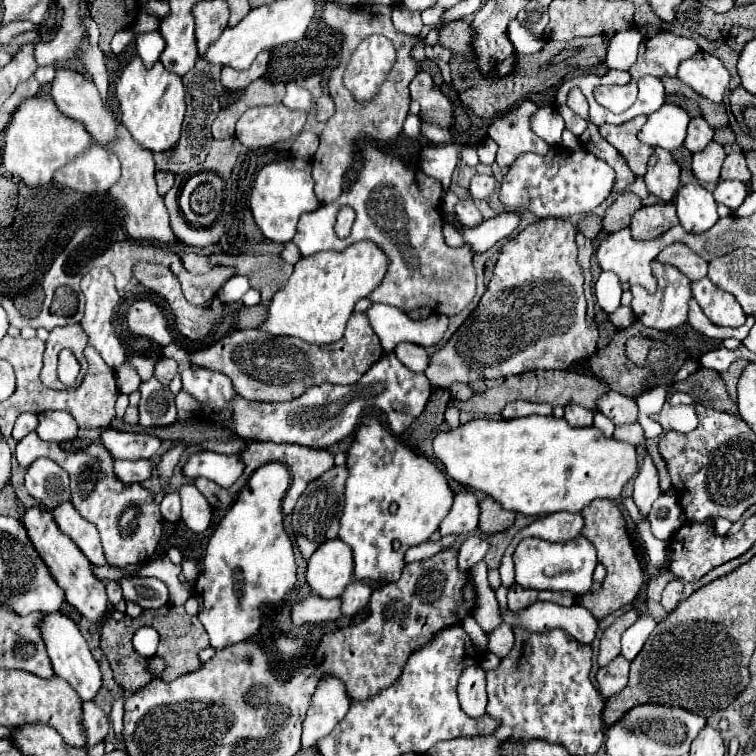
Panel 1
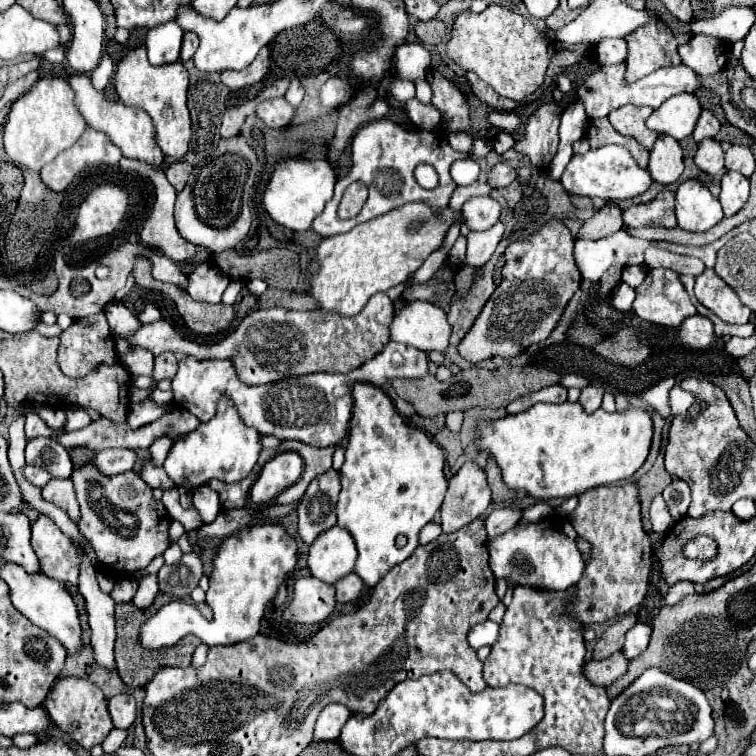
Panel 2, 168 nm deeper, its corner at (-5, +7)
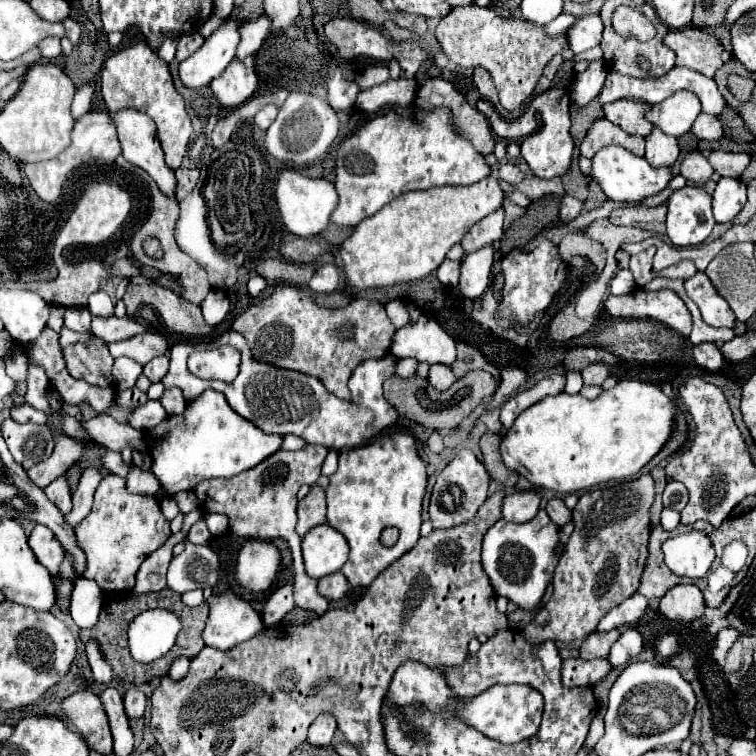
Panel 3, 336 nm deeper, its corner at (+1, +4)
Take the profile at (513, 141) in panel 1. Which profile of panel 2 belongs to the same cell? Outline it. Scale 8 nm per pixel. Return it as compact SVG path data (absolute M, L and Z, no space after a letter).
M543 104L527 122L525 134L515 142L515 150L529 156L531 164L539 170L551 166L551 158L559 146L559 118L563 108L557 104Z

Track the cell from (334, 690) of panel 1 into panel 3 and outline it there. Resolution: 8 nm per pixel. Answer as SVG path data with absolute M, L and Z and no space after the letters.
M321 713L309 727L309 737L307 741L311 745L317 745L317 747L323 747L323 745L331 745L331 739L337 731L337 723L335 723L335 717L331 713Z

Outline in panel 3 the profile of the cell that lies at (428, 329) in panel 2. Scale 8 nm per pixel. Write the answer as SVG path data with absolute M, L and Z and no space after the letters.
M421 315L415 323L407 323L395 331L391 353L399 359L413 357L431 365L451 365L455 361L455 341L437 321Z

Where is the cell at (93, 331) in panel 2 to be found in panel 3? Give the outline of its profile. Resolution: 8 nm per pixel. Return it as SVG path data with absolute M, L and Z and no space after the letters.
M93 337L85 343L73 343L63 347L63 359L67 371L75 379L85 379L91 385L111 385L113 357L107 349L107 343L99 337Z

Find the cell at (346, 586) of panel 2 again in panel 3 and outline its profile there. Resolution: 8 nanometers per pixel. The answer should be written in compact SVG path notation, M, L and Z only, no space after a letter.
M341 571L333 573L329 577L323 577L319 581L319 593L331 601L339 601L341 597L345 597L347 589L349 589L349 583Z

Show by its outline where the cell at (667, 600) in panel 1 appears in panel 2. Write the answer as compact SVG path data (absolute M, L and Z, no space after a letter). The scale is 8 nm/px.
M677 582L677 584L673 584L671 588L669 588L669 592L667 592L667 596L665 596L665 602L669 604L669 606L673 606L673 604L677 604L681 598L685 598L685 596L689 596L689 594L693 594L695 592L695 586L691 584L691 582Z

